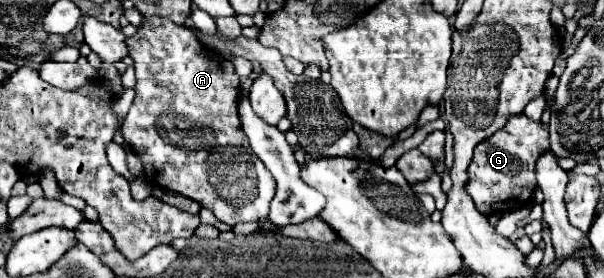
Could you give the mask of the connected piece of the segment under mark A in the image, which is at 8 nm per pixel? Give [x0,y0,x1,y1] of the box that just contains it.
[121,17,275,225]

